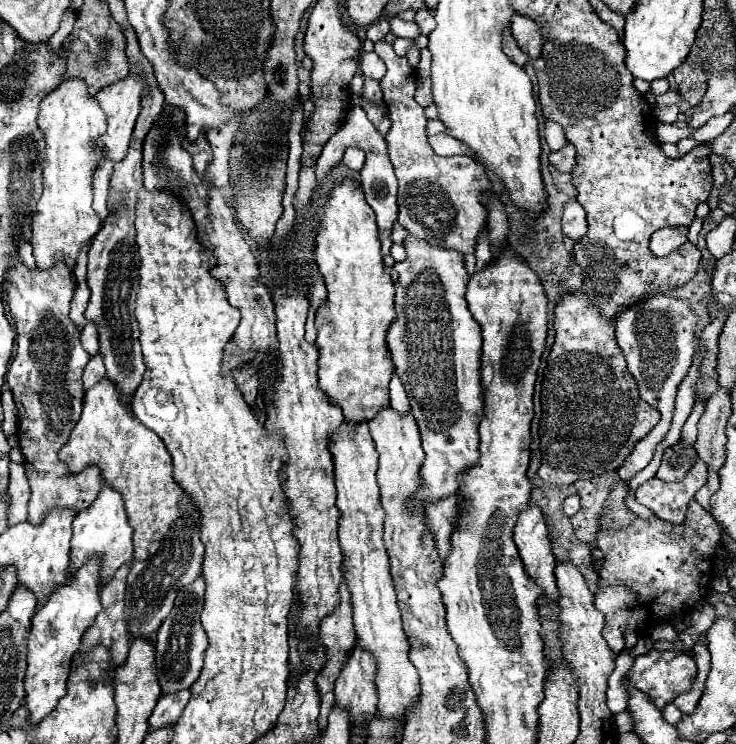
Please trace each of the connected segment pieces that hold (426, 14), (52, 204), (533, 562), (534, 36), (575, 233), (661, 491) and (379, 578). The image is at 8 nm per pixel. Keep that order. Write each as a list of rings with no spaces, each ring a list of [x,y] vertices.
[[[422,9],[422,11],[418,11],[418,13],[416,13],[414,23],[418,25],[420,35],[430,35],[430,33],[434,31],[434,27],[436,27],[436,21],[434,21],[434,11],[430,11],[430,9]]]
[[[70,79],[60,83],[58,89],[54,89],[50,95],[44,97],[40,103],[38,113],[38,127],[44,133],[46,143],[46,157],[42,159],[42,195],[36,205],[36,215],[32,221],[32,247],[36,265],[40,269],[52,267],[56,261],[62,261],[64,257],[78,257],[82,241],[88,241],[90,237],[100,231],[100,219],[92,209],[92,175],[96,171],[96,153],[94,153],[94,139],[106,131],[106,117],[100,105],[94,97],[88,95],[86,83],[80,79]]]
[[[530,505],[528,511],[520,513],[518,523],[514,527],[514,543],[518,545],[520,559],[524,563],[526,573],[544,589],[544,595],[550,603],[558,601],[558,587],[554,577],[556,559],[552,555],[548,529],[542,517],[542,509]]]
[[[514,15],[512,23],[510,23],[512,35],[518,43],[518,47],[530,57],[530,59],[538,59],[540,51],[542,51],[542,35],[540,35],[540,27],[522,15]]]
[[[572,197],[564,205],[564,215],[562,215],[562,233],[574,241],[582,239],[586,235],[586,211],[584,207]]]
[[[702,459],[688,471],[682,481],[666,483],[656,477],[648,479],[636,489],[636,501],[648,507],[658,519],[670,523],[682,523],[686,517],[688,503],[694,499],[696,491],[706,483],[708,467]]]
[[[346,421],[340,425],[338,433],[332,437],[330,451],[334,455],[336,465],[336,487],[338,487],[338,509],[342,511],[340,519],[340,545],[344,555],[344,581],[350,591],[352,607],[354,607],[354,627],[356,635],[360,639],[360,647],[368,647],[372,655],[376,655],[376,691],[378,691],[378,715],[384,715],[384,719],[400,719],[404,723],[404,707],[420,695],[420,683],[418,683],[418,671],[408,659],[408,639],[404,639],[402,619],[396,603],[396,591],[392,587],[390,567],[388,567],[388,553],[382,543],[382,531],[384,531],[384,509],[380,505],[380,491],[376,483],[376,469],[378,469],[378,451],[374,447],[374,441],[368,433],[366,423],[348,425]]]

